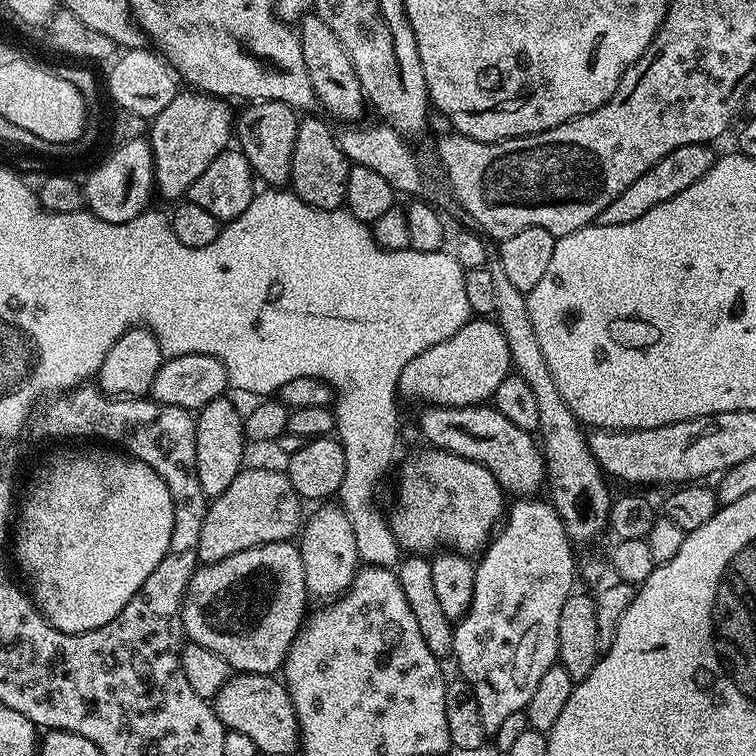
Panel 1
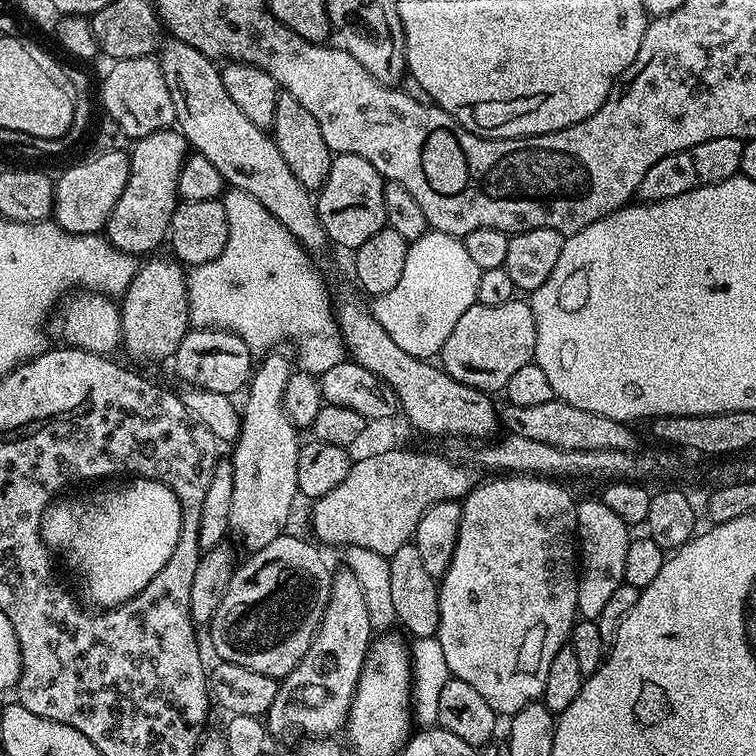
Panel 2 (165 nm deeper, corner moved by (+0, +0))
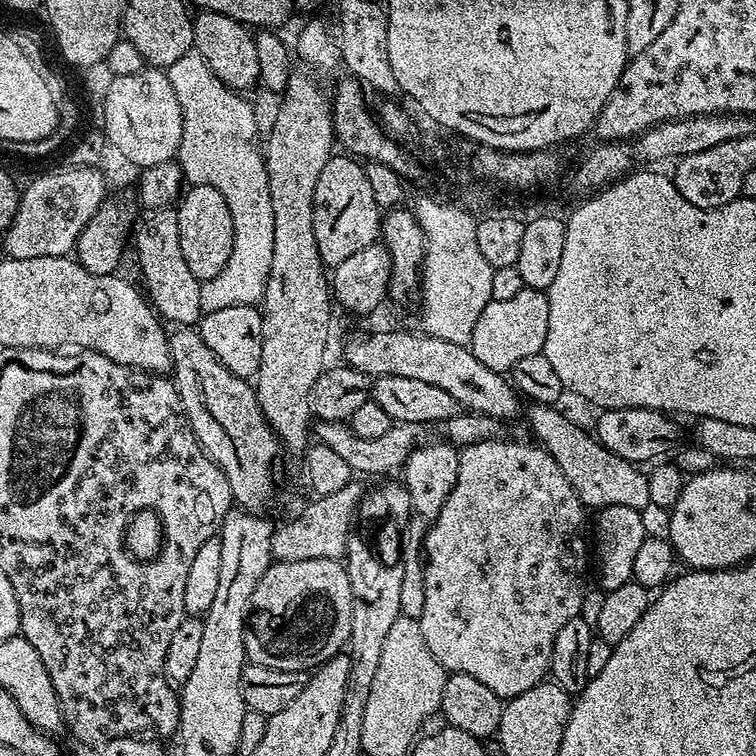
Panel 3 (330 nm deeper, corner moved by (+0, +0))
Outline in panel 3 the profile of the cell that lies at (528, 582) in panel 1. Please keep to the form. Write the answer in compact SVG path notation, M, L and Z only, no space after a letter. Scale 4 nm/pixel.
M501 438L498 440L483 440L482 442L474 442L473 444L465 444L459 449L460 461L458 462L458 482L454 482L454 490L450 490L450 494L446 498L446 506L442 506L442 514L438 514L438 518L431 521L428 534L424 538L423 555L426 557L424 565L424 581L426 582L426 606L422 606L422 614L420 615L420 636L426 638L426 646L430 650L430 654L434 654L434 658L449 673L461 672L462 674L470 674L470 678L478 678L478 682L482 682L485 686L490 686L490 690L494 690L494 694L498 694L501 698L511 698L518 694L526 694L526 690L530 690L530 686L541 683L549 675L548 667L550 666L550 654L554 650L554 638L558 634L558 630L562 630L562 626L566 626L566 622L570 622L570 618L581 615L580 607L584 604L584 571L587 570L588 564L590 568L590 544L586 539L584 541L584 515L586 509L584 503L578 498L578 494L574 494L574 486L570 486L570 482L566 482L566 474L562 474L562 469L558 467L558 462L554 462L554 458L545 448L532 444L515 444L509 438Z

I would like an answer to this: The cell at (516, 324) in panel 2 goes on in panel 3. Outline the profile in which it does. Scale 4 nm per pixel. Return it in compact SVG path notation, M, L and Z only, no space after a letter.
M525 287L516 297L505 298L503 302L489 299L480 309L478 322L474 322L470 345L474 358L490 366L490 370L508 374L518 362L518 358L543 352L546 334L550 330L554 315L548 295L547 291Z

